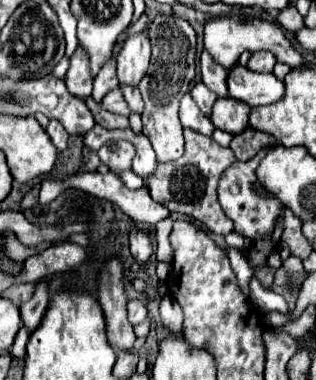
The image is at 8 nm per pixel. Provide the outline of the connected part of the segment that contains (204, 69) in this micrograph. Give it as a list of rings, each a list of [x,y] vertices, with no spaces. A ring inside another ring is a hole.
[[[203,51],[203,55],[201,55],[201,75],[203,75],[203,83],[213,91],[213,93],[217,93],[217,97],[229,97],[229,89],[227,89],[227,85],[225,85],[225,81],[227,81],[227,69],[223,69],[221,65],[217,65],[215,61],[211,61],[211,57],[209,57],[209,53],[205,53]]]

